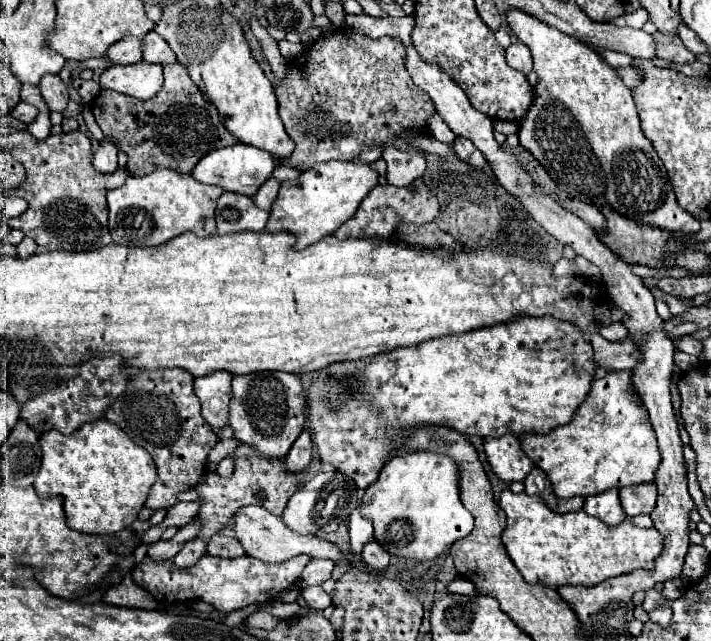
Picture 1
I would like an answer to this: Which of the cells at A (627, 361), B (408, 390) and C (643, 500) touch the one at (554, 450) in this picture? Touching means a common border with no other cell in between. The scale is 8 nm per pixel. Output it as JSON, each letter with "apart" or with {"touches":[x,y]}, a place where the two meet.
{"A":{"touches":[621,369]},"B":{"touches":[565,423]},"C":{"touches":[636,484]}}

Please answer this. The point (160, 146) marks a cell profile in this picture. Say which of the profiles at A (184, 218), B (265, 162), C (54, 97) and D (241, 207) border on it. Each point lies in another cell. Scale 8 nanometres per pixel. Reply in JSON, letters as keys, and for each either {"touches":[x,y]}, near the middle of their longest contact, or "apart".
{"A":{"touches":[157,169]},"B":{"touches":[211,151]},"C":"apart","D":"apart"}

